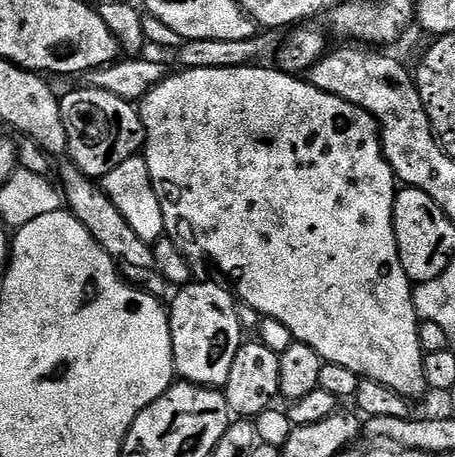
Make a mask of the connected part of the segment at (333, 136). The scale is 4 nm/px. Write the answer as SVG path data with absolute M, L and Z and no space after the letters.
M261 65L182 69L181 74L170 73L162 78L159 85L140 103L141 123L145 129L143 157L151 172L155 196L159 196L159 208L163 208L165 233L173 240L186 238L194 242L233 281L232 289L236 297L248 309L256 310L262 319L289 328L293 341L307 344L307 348L315 348L322 363L351 368L358 378L370 378L379 384L387 384L387 388L395 388L395 392L404 398L421 398L427 394L423 376L425 354L419 344L419 319L413 303L414 287L407 272L403 272L393 227L393 201L397 199L399 182L393 167L385 158L378 119L340 93L328 94L304 82L304 77L286 74L280 68L268 70Z

